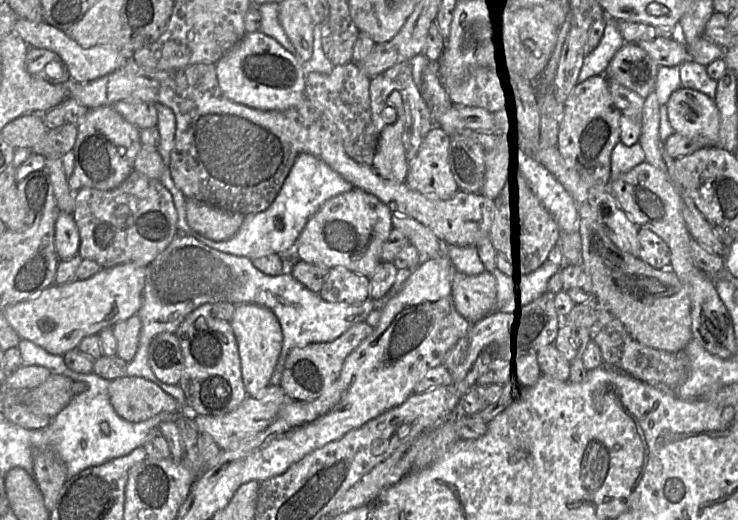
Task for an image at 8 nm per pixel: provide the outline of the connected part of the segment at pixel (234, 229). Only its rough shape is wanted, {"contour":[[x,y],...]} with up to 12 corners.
{"contour":[[187,198],[186,219],[202,236],[224,241],[244,216]]}

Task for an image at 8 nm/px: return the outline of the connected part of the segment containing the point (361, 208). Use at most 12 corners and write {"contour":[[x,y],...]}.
{"contour":[[352,189],[323,203],[291,254],[370,279],[393,216]]}

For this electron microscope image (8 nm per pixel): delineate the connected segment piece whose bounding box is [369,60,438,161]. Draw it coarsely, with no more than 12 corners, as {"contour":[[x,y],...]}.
{"contour":[[411,61],[371,79],[378,133],[403,119],[403,146],[412,160],[438,127],[412,78]]}

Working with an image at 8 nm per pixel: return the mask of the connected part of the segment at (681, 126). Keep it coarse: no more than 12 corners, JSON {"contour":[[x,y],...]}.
{"contour":[[680,87],[666,103],[675,133],[716,146],[720,115],[713,99]]}

